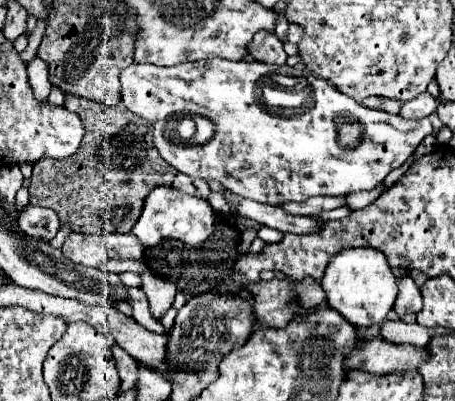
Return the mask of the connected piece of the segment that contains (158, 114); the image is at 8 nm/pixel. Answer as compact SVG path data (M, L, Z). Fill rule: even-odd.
M211 59L211 61L195 61L195 63L179 63L175 67L157 67L157 65L151 65L151 63L131 63L129 67L125 67L121 71L121 95L123 95L123 103L129 111L137 113L139 117L147 119L151 125L153 125L153 141L155 141L155 147L159 149L161 157L173 165L177 171L189 175L189 177L201 177L201 179L215 179L219 181L223 187L231 189L233 193L241 195L241 197L247 197L251 201L257 201L257 203L267 203L267 205L279 205L279 203L285 203L285 201L303 201L303 199L309 199L313 195L349 195L349 193L355 193L355 191L369 191L369 189L375 189L393 169L401 167L407 157L415 151L415 147L427 137L433 133L433 125L429 119L419 119L419 121L407 121L403 119L401 115L391 115L387 111L377 111L377 109L369 109L369 107L363 107L359 105L353 97L349 95L343 95L339 93L339 89L335 89L333 85L329 85L327 81L323 81L321 77L315 77L313 73L309 73L307 69L297 69L297 67L289 67L289 65L283 65L283 67L271 67L271 65L263 65L259 61L253 61L253 63L247 63L247 61L223 61L223 59ZM181 113L189 113L189 115L203 115L207 119L211 119L215 125L217 125L217 133L211 141L203 143L203 145L177 145L177 141L173 141L171 137L163 137L163 127L167 125L167 117L171 115L181 115ZM347 115L349 119L347 121L359 121L363 125L363 141L357 149L349 149L349 151L343 151L339 149L337 145L337 125L335 125L335 119L337 117L343 117Z

